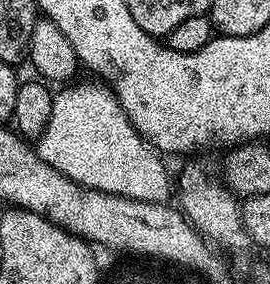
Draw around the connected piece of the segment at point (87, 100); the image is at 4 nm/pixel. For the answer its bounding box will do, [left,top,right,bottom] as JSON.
[35,86,171,203]

